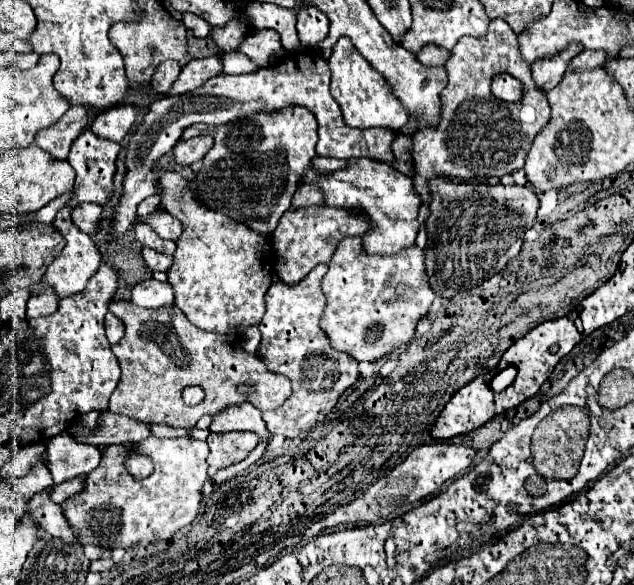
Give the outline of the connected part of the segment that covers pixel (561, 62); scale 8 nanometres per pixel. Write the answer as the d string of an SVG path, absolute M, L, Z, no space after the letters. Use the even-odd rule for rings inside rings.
M580 43L570 44L570 48L564 48L562 52L558 52L558 56L550 56L550 60L538 60L538 64L534 64L532 68L532 76L536 80L536 84L548 92L552 90L564 76L570 60L584 50Z

